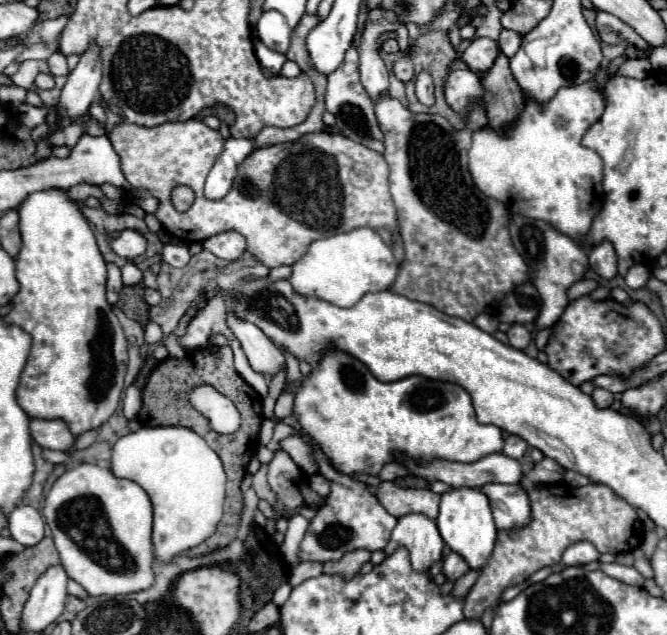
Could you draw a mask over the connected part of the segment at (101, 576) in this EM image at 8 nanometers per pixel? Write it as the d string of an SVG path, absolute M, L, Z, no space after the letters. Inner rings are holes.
M77 463L67 469L51 487L43 515L47 527L51 529L51 537L61 557L61 565L65 573L77 581L89 595L127 595L149 589L155 583L153 563L153 541L151 541L151 527L153 527L153 507L145 489L141 489L135 481L119 479L109 469L101 469L93 463Z

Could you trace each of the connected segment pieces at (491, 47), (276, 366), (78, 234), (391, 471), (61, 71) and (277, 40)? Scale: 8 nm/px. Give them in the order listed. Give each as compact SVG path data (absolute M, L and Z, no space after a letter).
M473 39L471 45L463 53L463 61L467 63L469 69L473 71L489 71L499 55L499 47L493 39Z
M227 311L227 327L239 339L239 343L249 359L249 365L257 373L261 373L261 375L269 373L269 377L273 377L281 369L281 365L285 363L285 357L255 323L237 317L233 311Z
M49 189L29 195L19 205L19 217L23 237L23 247L15 261L19 293L13 297L11 311L3 321L27 331L33 337L33 347L21 373L17 403L31 419L61 419L67 423L71 435L79 437L89 429L99 429L119 407L127 373L127 339L105 299L107 267L97 249L95 235L65 191Z
M387 463L383 467L383 471L379 473L381 481L395 481L397 477L409 477L411 471L407 467L403 467L401 463Z
M53 53L53 55L47 59L47 63L49 63L49 69L51 69L51 75L55 75L55 77L59 77L59 75L69 75L67 61L65 61L65 57L63 57L61 53Z
M267 11L261 15L259 23L255 25L257 37L261 43L277 53L287 53L289 51L289 37L291 37L291 27L287 21L281 17L277 11Z

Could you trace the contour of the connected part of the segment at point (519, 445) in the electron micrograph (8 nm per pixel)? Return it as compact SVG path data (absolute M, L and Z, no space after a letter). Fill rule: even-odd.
M509 435L509 437L505 439L505 445L503 445L503 455L511 457L511 459L521 459L521 457L525 455L525 451L527 451L527 443L525 443L523 439L513 437L513 435Z

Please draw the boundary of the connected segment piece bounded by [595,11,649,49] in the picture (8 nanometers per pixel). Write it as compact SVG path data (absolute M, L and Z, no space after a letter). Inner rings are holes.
M597 11L597 19L595 19L595 27L597 33L601 37L601 41L605 41L607 45L617 45L621 41L627 41L639 49L647 49L647 41L641 39L627 23L623 23L619 17L605 13L605 11Z

